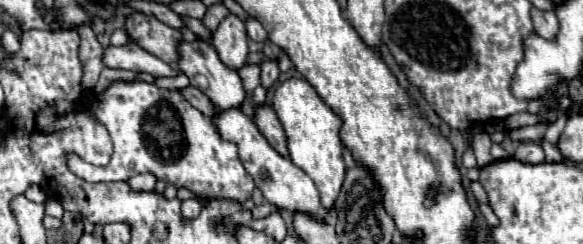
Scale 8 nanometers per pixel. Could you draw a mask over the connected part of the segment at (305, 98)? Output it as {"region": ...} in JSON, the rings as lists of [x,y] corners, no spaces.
{"region":[[[289,79],[281,83],[273,97],[273,109],[287,135],[289,159],[313,179],[315,187],[319,189],[321,205],[331,209],[341,191],[345,175],[343,143],[339,136],[341,119],[321,101],[305,79]]]}

